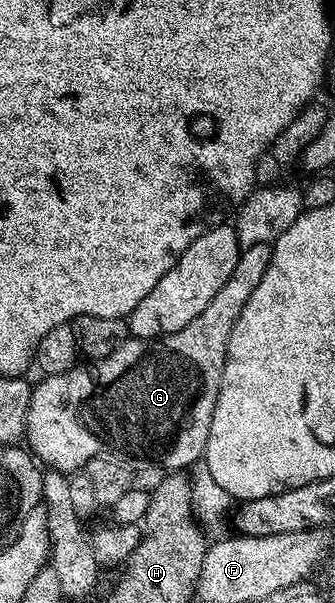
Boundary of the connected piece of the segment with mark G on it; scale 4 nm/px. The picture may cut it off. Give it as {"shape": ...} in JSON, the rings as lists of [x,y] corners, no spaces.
{"shape":[[[257,243],[241,250],[236,259],[236,271],[232,271],[228,283],[216,291],[212,303],[208,303],[188,327],[180,327],[180,331],[157,337],[154,341],[130,337],[104,359],[89,364],[79,363],[60,375],[43,376],[42,382],[30,390],[24,434],[29,452],[43,466],[67,475],[74,475],[77,469],[78,472],[85,470],[94,457],[113,457],[123,463],[139,461],[142,465],[163,465],[166,471],[186,471],[201,462],[222,382],[228,335],[232,335],[232,327],[236,319],[240,319],[244,303],[252,299],[252,291],[260,287],[268,263],[272,263],[269,244]]]}

